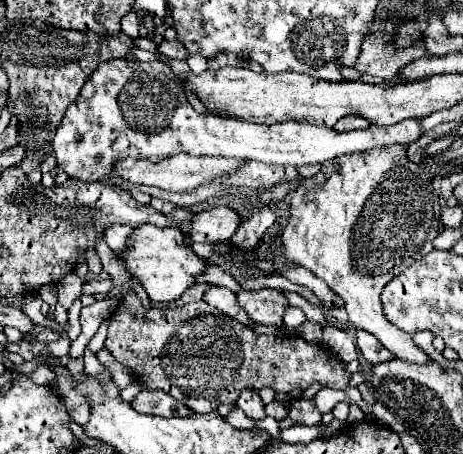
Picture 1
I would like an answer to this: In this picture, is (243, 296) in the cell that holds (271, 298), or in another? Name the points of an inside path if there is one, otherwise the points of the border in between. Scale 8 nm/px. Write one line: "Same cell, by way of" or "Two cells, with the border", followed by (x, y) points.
Same cell, by way of (261, 296)

